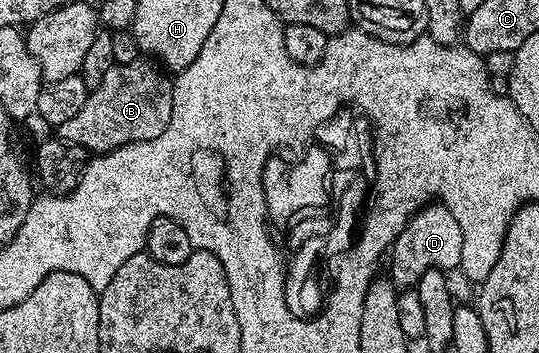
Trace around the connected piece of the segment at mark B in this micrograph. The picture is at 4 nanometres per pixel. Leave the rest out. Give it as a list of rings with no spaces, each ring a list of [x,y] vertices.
[[[139,59],[132,63],[113,65],[100,79],[100,87],[89,90],[84,107],[77,115],[57,126],[57,136],[63,141],[84,147],[91,154],[111,153],[128,143],[156,139],[172,119],[171,78],[161,68]]]

